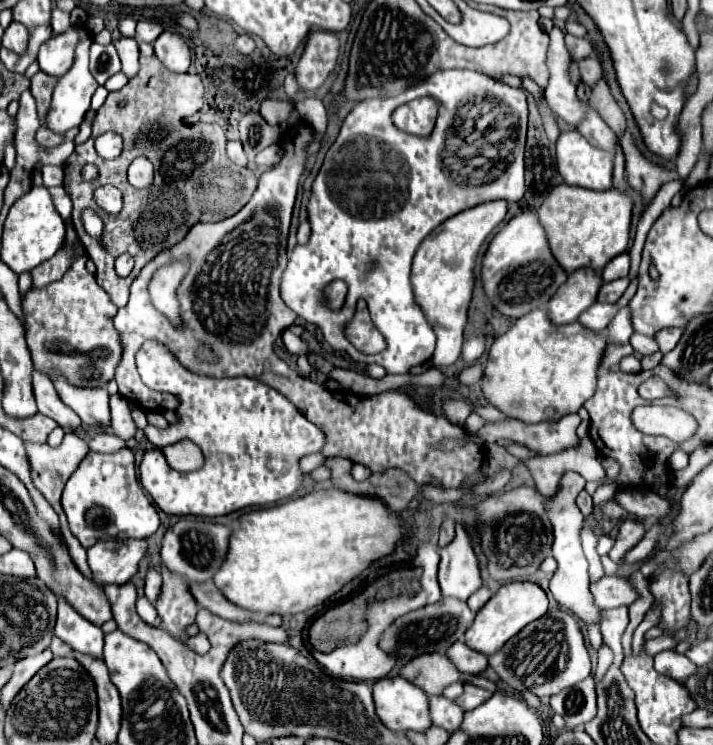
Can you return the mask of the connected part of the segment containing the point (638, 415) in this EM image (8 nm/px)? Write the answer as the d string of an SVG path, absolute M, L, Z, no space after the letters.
M640 406L634 410L632 420L640 432L662 434L674 442L688 440L696 430L696 422L690 418L690 414L668 406Z

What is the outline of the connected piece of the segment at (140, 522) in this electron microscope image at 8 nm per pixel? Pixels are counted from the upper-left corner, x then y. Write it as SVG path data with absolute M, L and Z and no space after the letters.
M122 448L114 454L88 452L66 482L61 504L72 534L84 548L108 538L148 538L160 526L158 512L136 478L136 464L130 448Z

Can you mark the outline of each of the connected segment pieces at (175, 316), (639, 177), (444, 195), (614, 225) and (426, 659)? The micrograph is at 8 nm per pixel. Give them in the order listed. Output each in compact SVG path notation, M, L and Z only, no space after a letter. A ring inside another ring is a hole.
M186 260L160 268L150 284L150 296L154 306L160 308L174 324L180 324L180 306L176 300L176 288L178 282L182 282L184 274L186 274Z
M630 130L622 132L620 146L622 146L624 156L626 156L628 184L630 184L630 188L634 192L638 192L642 196L642 204L646 208L652 202L652 198L656 196L656 192L660 190L660 186L664 182L676 178L676 172L670 170L670 168L664 168L660 164L654 164L648 158L644 158L642 152L636 148Z
M442 70L394 98L370 98L356 104L344 120L336 142L326 152L324 164L312 184L312 196L308 202L308 222L312 228L312 236L308 244L294 248L283 273L280 290L285 304L300 318L318 324L326 342L334 350L348 352L348 356L356 362L376 362L388 374L408 374L413 366L430 360L436 336L432 326L426 322L422 310L416 306L408 282L414 252L420 242L446 218L482 202L518 202L524 196L526 122L528 104L524 90L510 88L502 82L470 70ZM420 96L436 98L442 108L436 120L436 128L430 136L408 138L402 130L394 126L392 112L408 100ZM330 278L340 278L348 284L348 296L340 310L330 310L323 304L324 288L330 284ZM358 298L366 300L370 318L386 340L386 350L382 350L380 354L362 354L346 340L342 332L344 324L352 320Z
M560 184L546 196L542 206L538 208L538 220L546 230L546 238L554 258L568 274L578 268L592 268L600 274L616 254L628 250L632 198L614 188L606 192L594 192Z
M422 654L406 662L400 668L400 676L422 688L428 696L434 696L442 694L448 684L458 682L460 672L444 654Z

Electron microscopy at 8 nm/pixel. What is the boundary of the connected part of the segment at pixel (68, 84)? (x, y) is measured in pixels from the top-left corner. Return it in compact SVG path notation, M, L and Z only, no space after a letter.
M76 28L76 30L80 32L82 40L76 46L74 66L64 76L60 76L60 80L58 80L58 84L54 88L54 94L52 94L52 102L50 102L48 114L46 114L46 128L52 130L52 132L56 132L56 134L64 134L66 130L82 124L84 114L90 108L90 98L92 98L92 94L98 88L98 82L94 82L94 76L88 70L88 50L90 50L90 44L92 44L92 36L84 28Z

